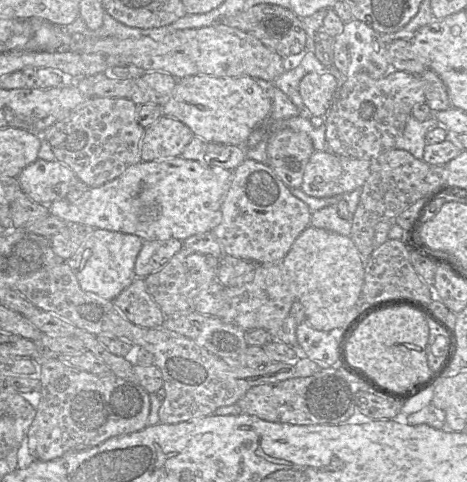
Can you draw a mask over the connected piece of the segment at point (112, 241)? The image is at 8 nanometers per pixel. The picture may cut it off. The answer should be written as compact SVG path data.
M94 229L80 250L68 261L80 287L88 294L113 301L136 278L134 267L136 258L144 240L135 234L115 232L106 229Z

